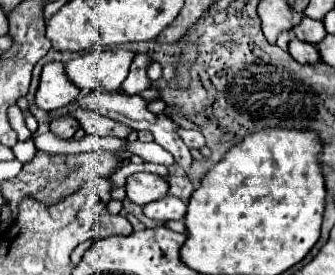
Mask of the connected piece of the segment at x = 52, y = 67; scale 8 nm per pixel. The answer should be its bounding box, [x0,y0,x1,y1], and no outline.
[34,63,80,111]

